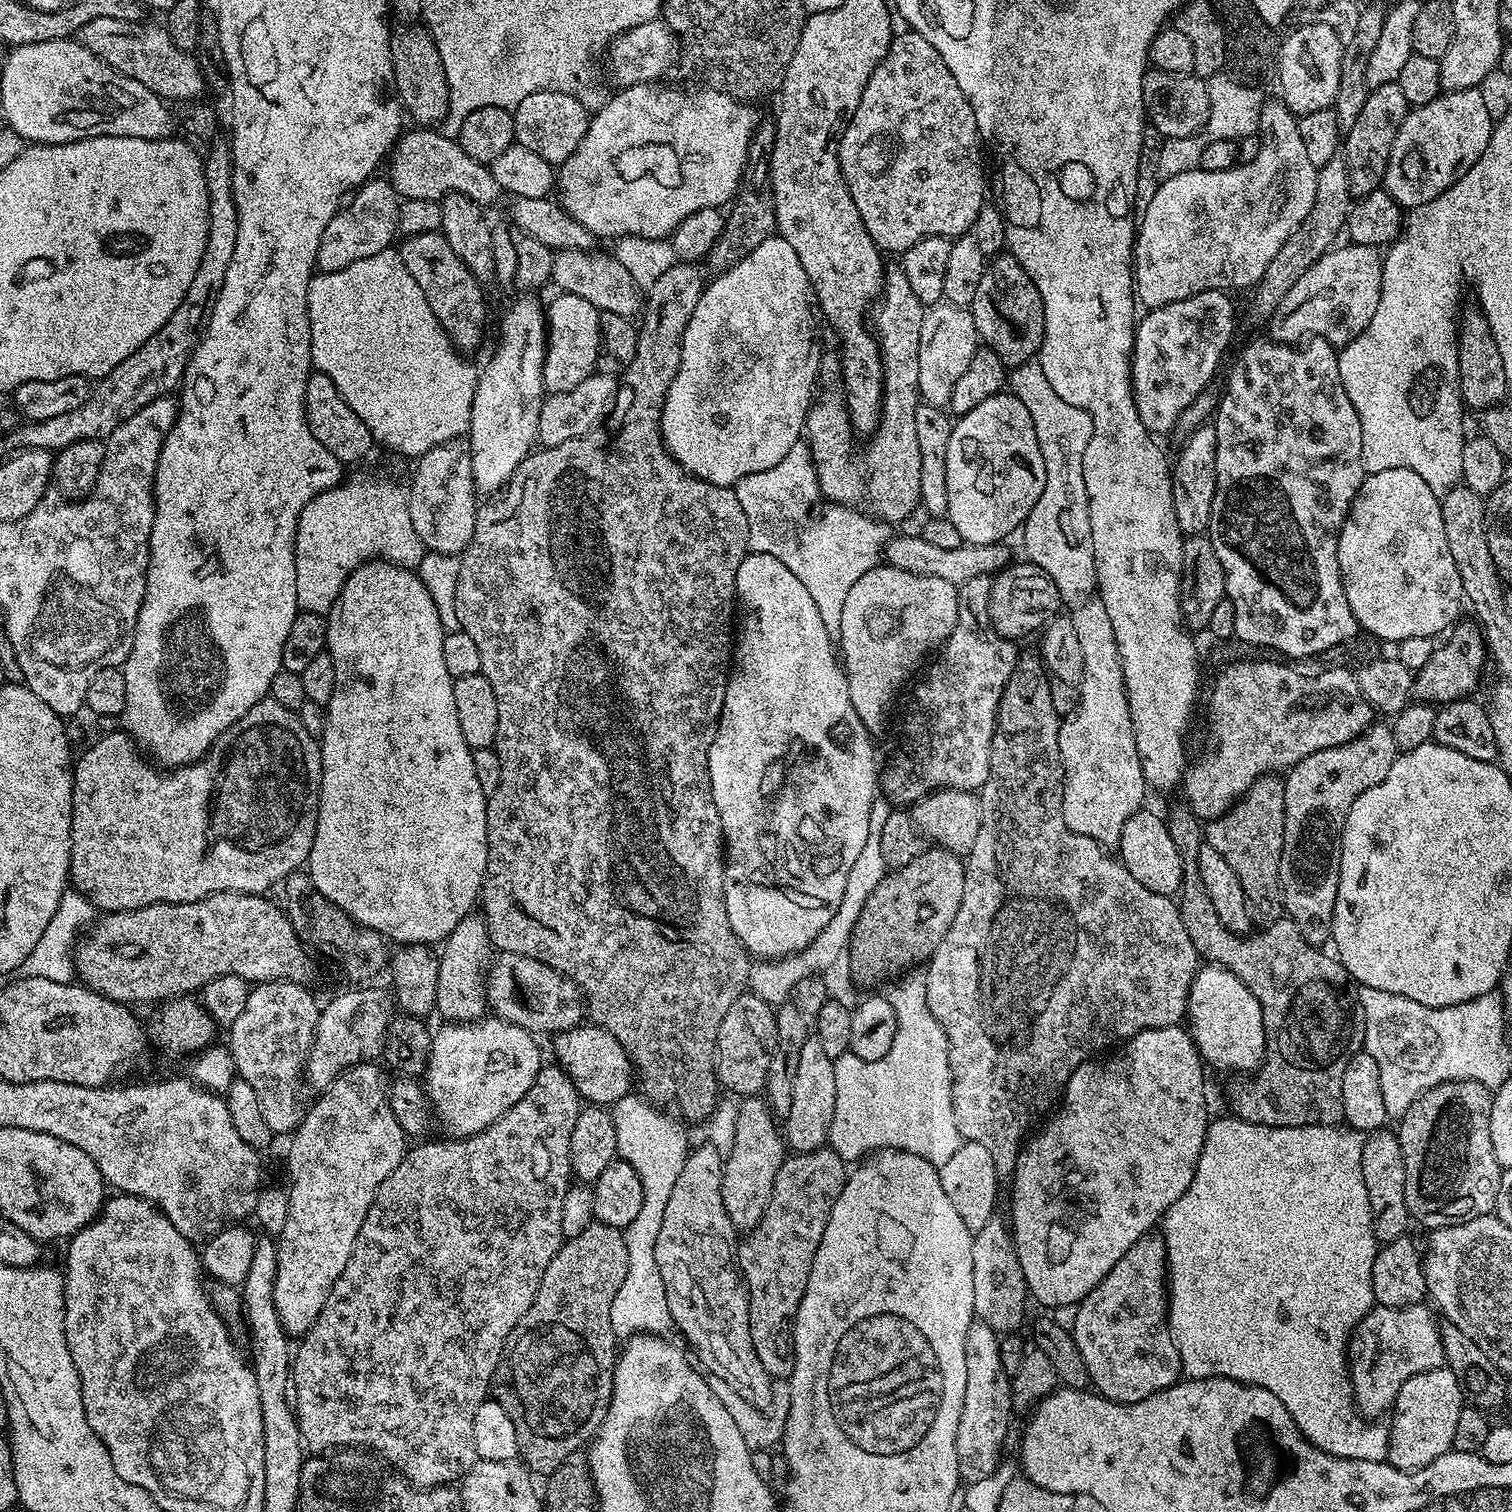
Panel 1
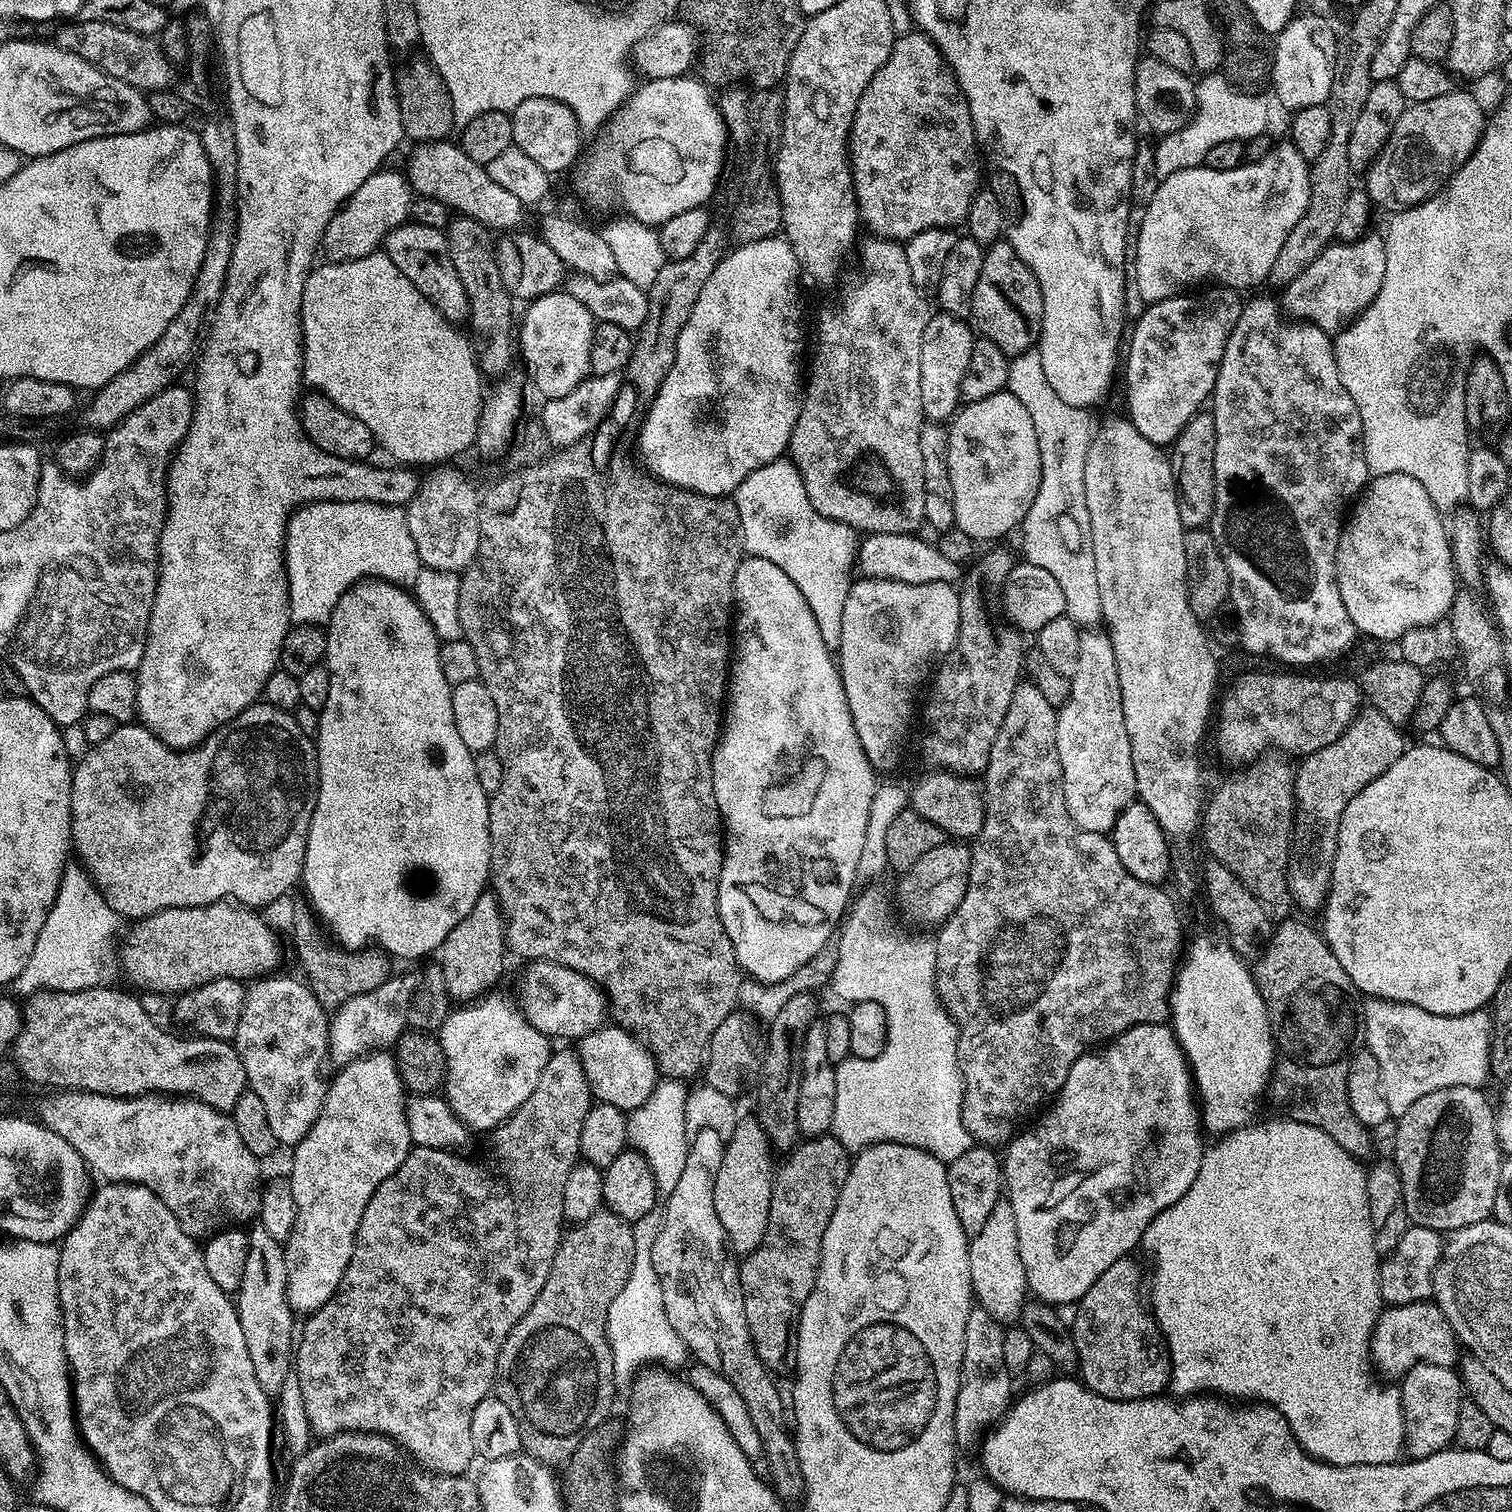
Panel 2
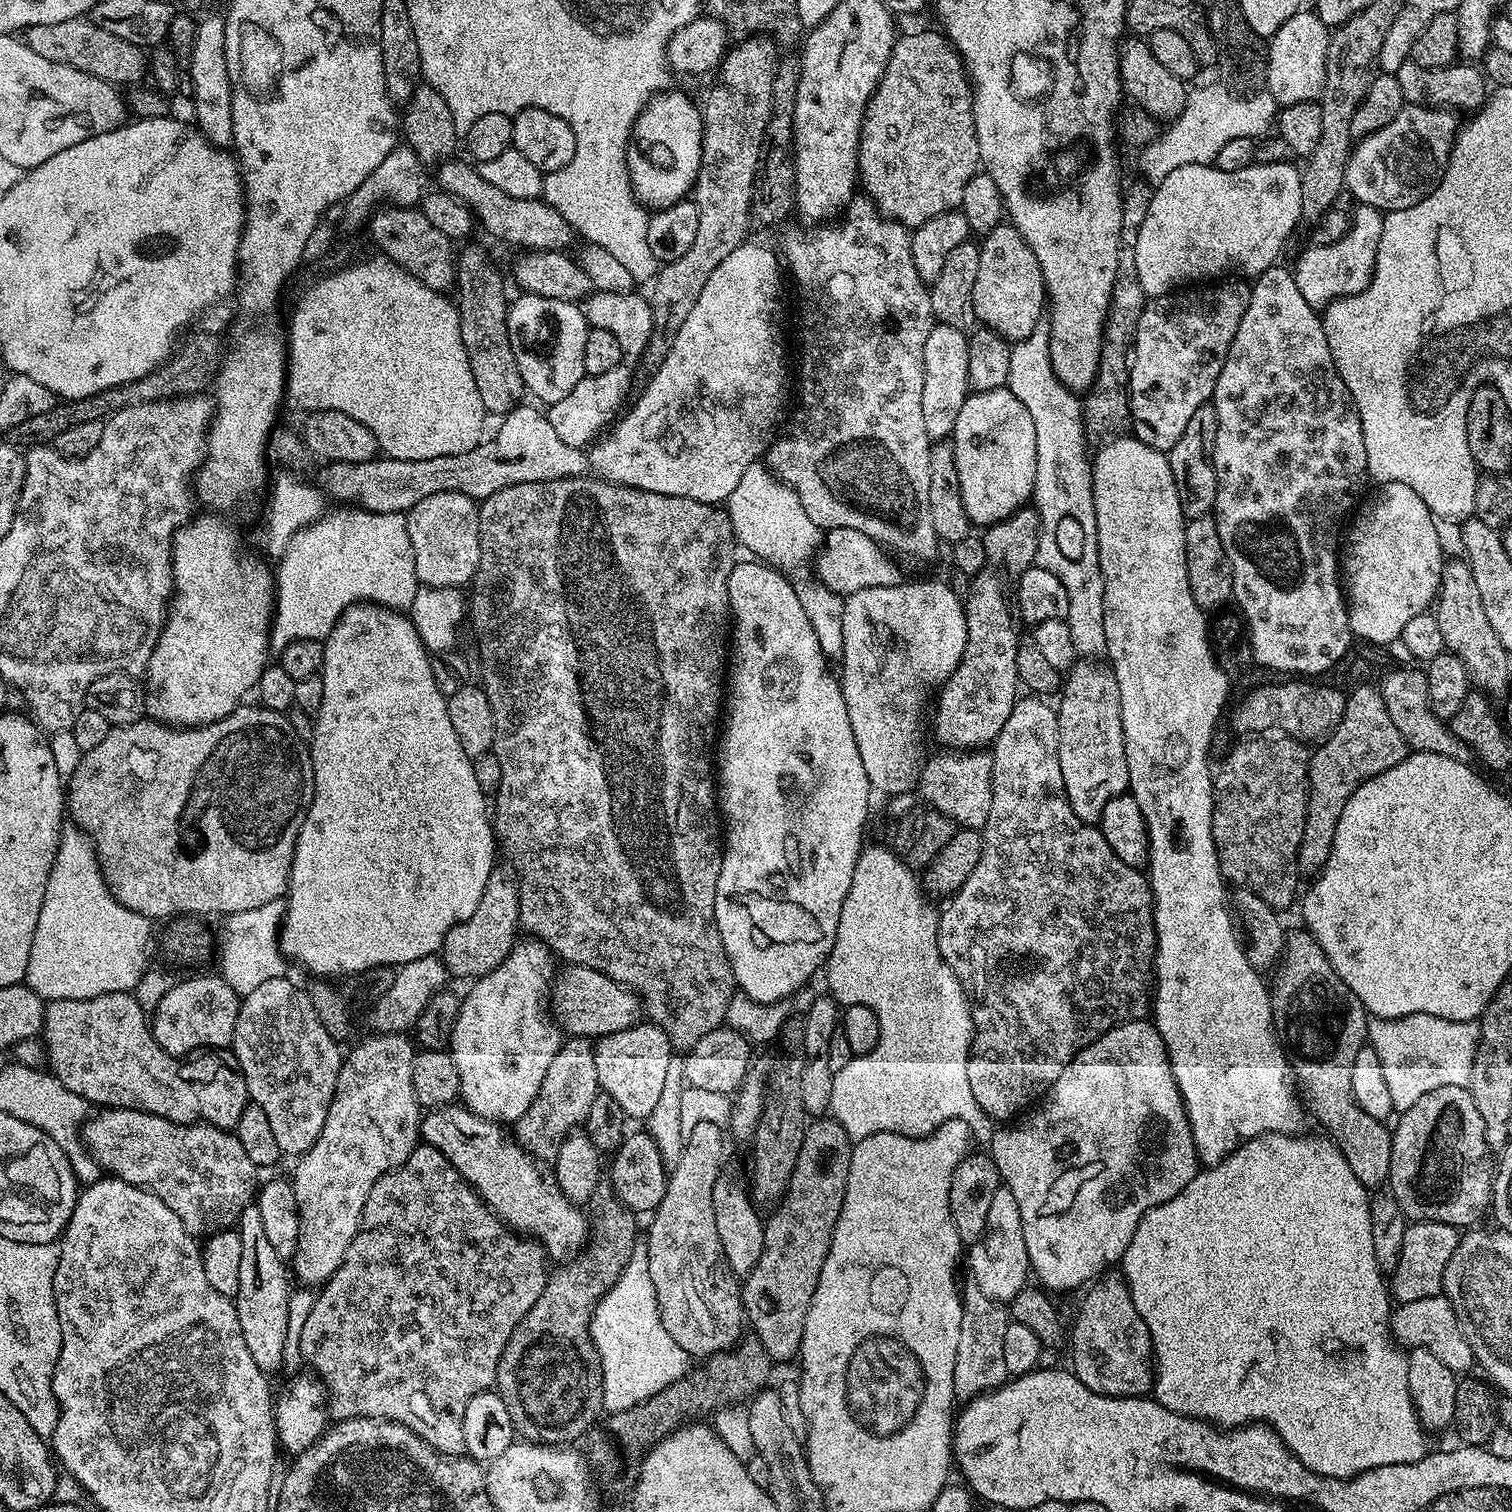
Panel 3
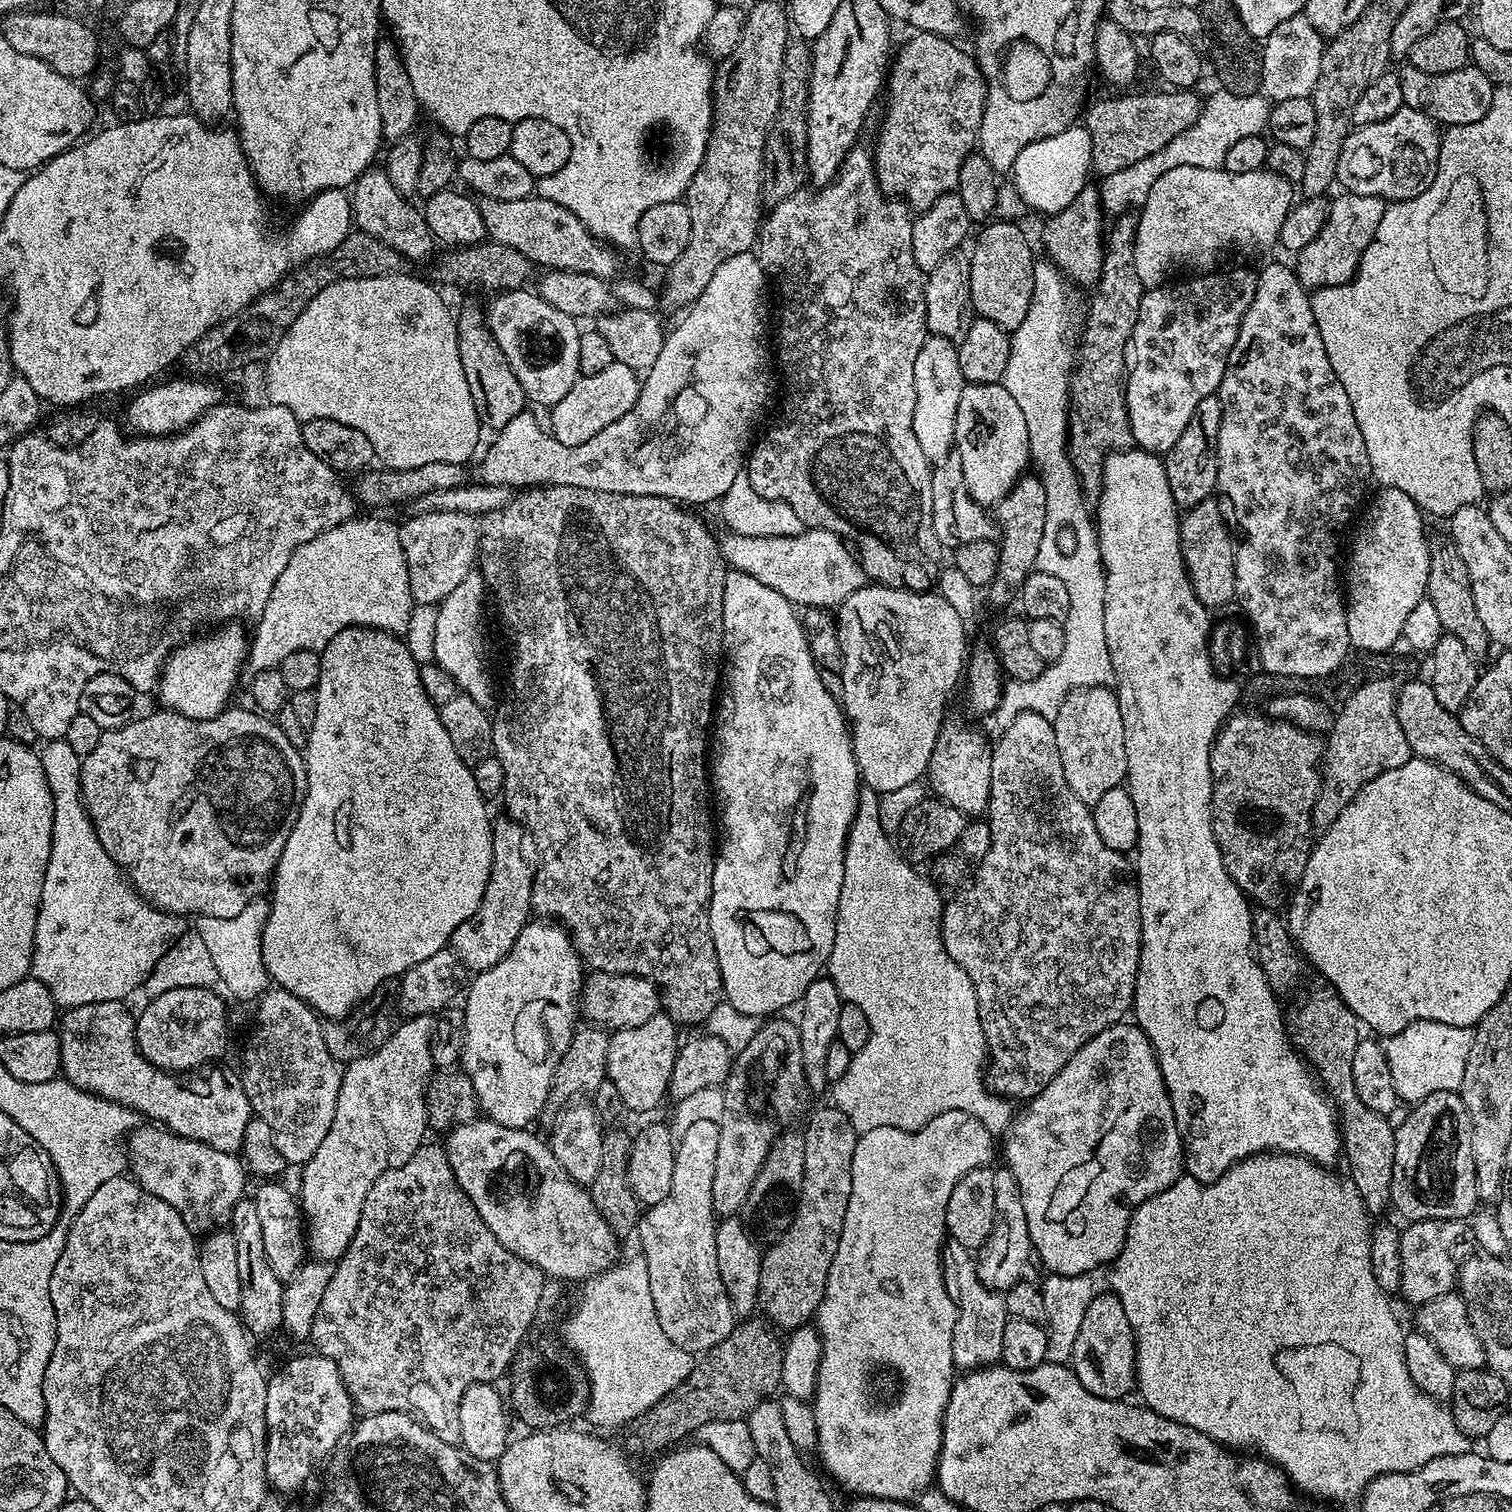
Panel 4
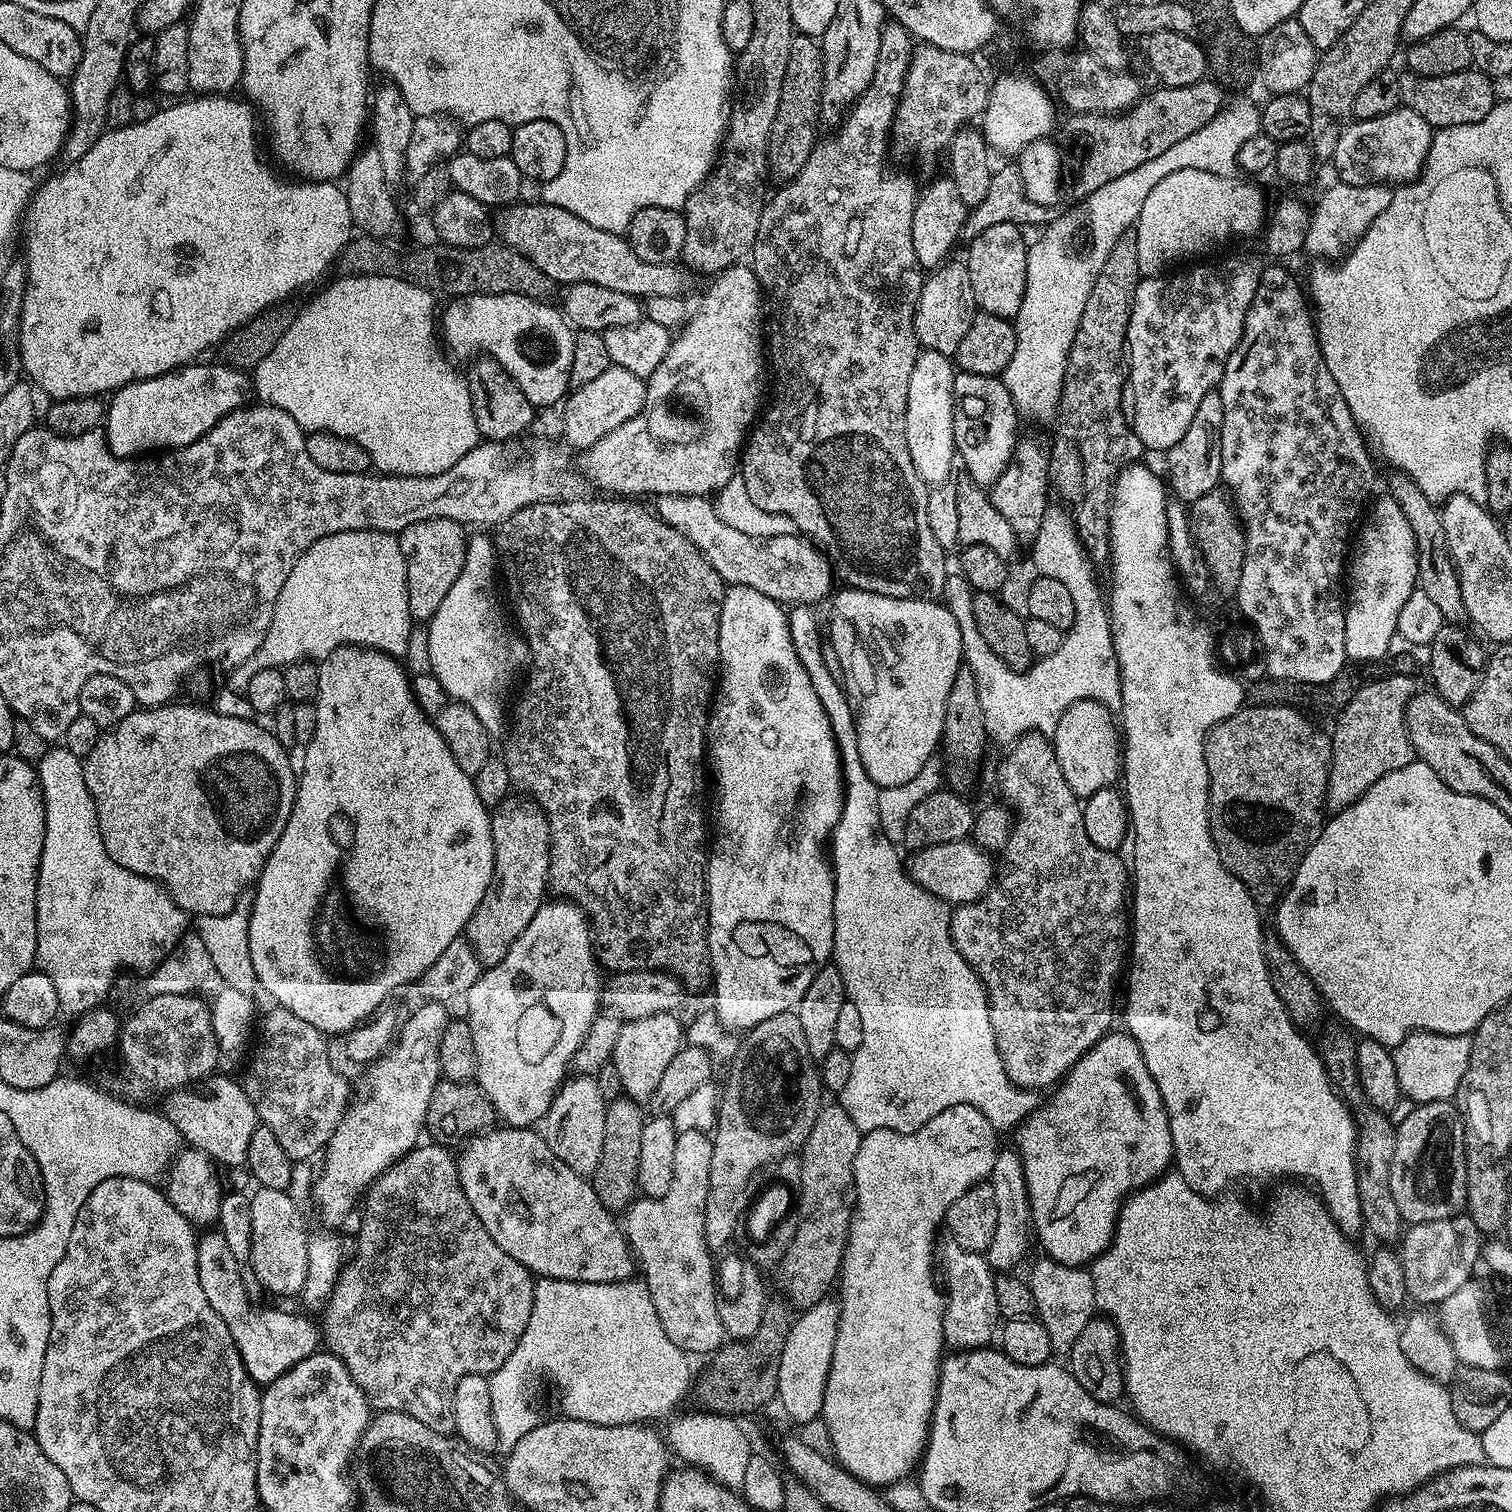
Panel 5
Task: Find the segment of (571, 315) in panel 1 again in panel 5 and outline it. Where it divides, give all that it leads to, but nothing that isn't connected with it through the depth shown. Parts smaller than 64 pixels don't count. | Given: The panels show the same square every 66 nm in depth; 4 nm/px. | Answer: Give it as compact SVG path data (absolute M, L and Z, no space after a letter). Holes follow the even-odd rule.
M522 294L466 296L449 299L445 304L448 305L445 308L443 305L438 316L438 336L449 353L452 351L458 359L464 361L475 357L477 353L491 356L503 366L506 374L510 374L510 378L514 378L514 382L518 382L522 394L526 394L528 401L537 409L543 410L556 403L559 405L567 397L576 332L559 307L551 308L544 300L532 300Z

